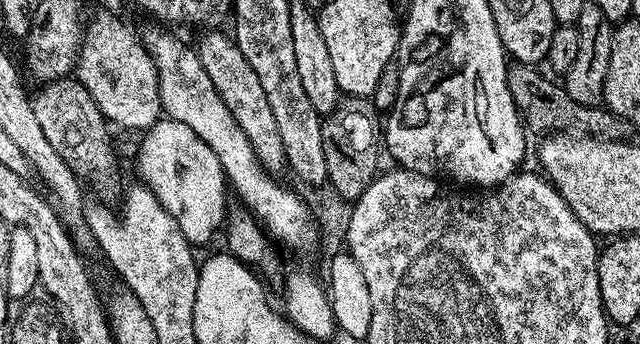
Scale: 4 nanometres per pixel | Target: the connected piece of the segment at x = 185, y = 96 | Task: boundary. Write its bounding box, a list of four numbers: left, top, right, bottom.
[145,32,320,252]

